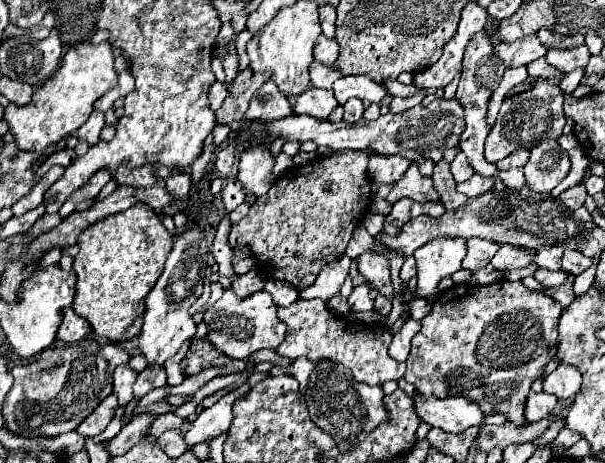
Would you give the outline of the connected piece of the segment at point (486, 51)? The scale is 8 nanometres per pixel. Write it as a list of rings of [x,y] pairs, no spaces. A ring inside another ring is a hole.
[[[482,30],[482,32],[474,34],[472,40],[468,42],[468,46],[466,46],[466,54],[464,54],[464,60],[462,60],[462,78],[460,78],[460,84],[458,84],[458,90],[456,90],[456,100],[460,102],[460,106],[464,106],[464,122],[466,122],[466,128],[460,134],[458,146],[466,154],[468,162],[474,168],[476,174],[494,180],[494,188],[492,188],[494,194],[508,192],[508,186],[498,178],[496,164],[486,162],[486,158],[484,158],[484,138],[490,132],[490,126],[486,122],[486,116],[488,116],[488,100],[492,98],[494,90],[500,86],[500,80],[502,80],[504,70],[506,70],[506,66],[494,56],[492,42],[488,40],[486,32]]]

